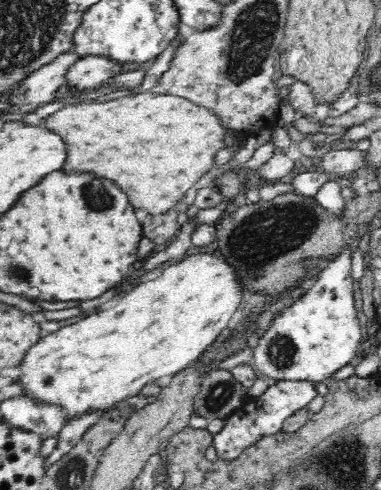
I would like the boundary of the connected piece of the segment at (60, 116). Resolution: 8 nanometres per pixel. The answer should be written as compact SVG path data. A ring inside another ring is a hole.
M150 91L143 93L124 93L117 94L104 99L91 100L89 102L77 103L77 104L65 104L65 107L59 111L55 111L54 114L48 116L43 120L43 124L48 130L59 130L56 134L63 134L63 138L67 138L67 146L69 146L69 158L67 158L67 166L63 170L67 172L95 172L99 176L105 176L105 178L111 178L115 182L119 182L119 186L123 186L123 190L127 190L129 198L131 198L131 204L135 208L145 208L146 214L159 215L167 214L169 210L174 210L175 204L187 194L187 190L191 190L193 186L203 178L204 174L207 174L213 166L217 164L217 152L221 149L226 149L231 144L231 138L233 132L224 126L222 118L214 108L207 108L200 106L199 103L191 101L185 97L179 95L170 94L155 94Z

